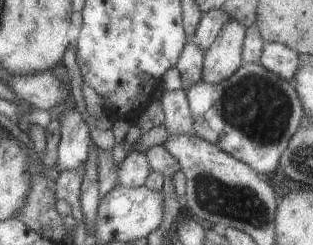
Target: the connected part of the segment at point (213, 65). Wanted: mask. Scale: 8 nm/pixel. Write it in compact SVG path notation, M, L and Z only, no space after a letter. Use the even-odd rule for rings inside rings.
M230 20L205 51L202 80L217 84L234 75L243 64L243 45L247 28Z

